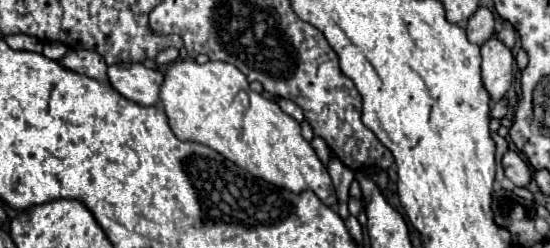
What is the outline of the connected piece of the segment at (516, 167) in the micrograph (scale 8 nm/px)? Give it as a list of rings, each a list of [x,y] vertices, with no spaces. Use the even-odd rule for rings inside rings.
[[[513,150],[505,152],[505,156],[503,156],[503,170],[505,170],[505,176],[509,180],[513,180],[515,186],[527,186],[529,180],[531,180],[529,166]]]

